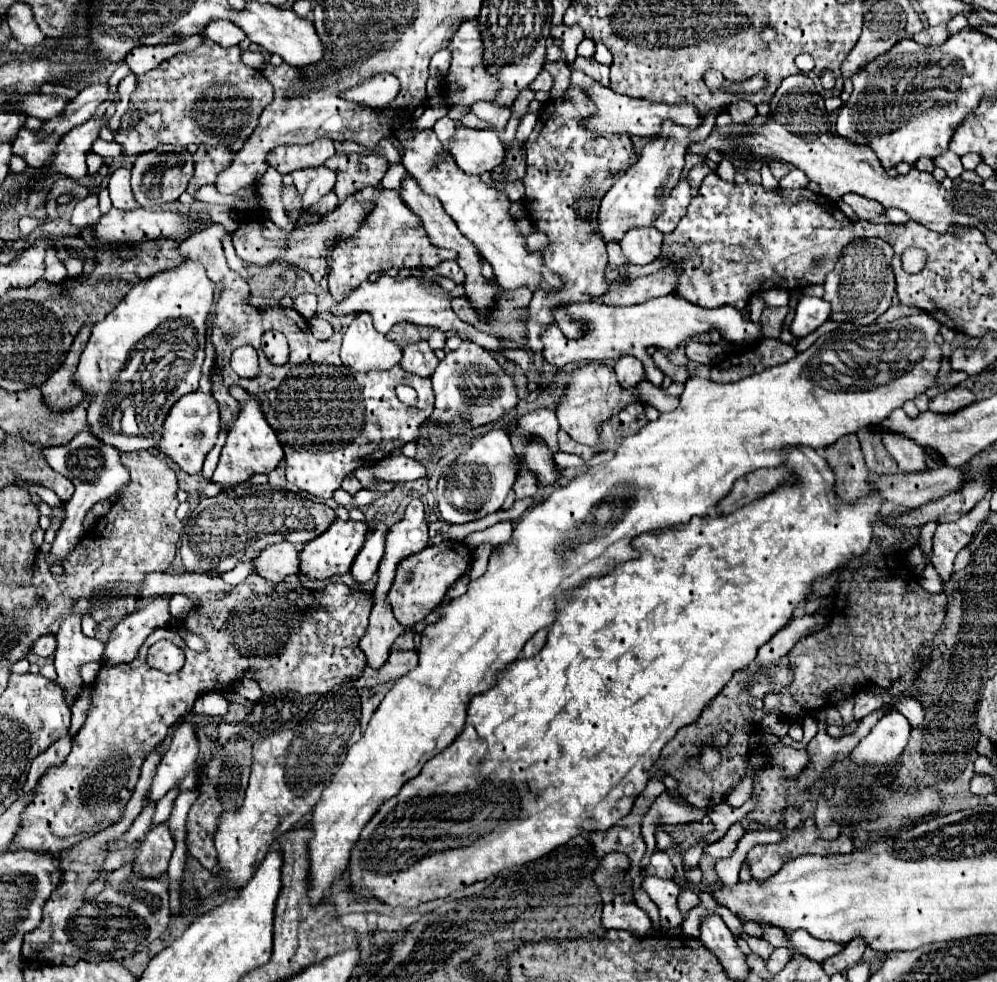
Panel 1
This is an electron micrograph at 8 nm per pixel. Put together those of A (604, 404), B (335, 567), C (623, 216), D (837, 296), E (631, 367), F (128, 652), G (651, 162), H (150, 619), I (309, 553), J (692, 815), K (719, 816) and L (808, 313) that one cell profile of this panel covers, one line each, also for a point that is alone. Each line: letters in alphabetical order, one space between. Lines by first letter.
A
B I
C G
D
E
F H
J
K
L

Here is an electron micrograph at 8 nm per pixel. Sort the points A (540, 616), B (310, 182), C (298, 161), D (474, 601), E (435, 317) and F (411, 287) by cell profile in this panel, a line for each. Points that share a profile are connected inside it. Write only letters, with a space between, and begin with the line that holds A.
A D
B
C
E F

